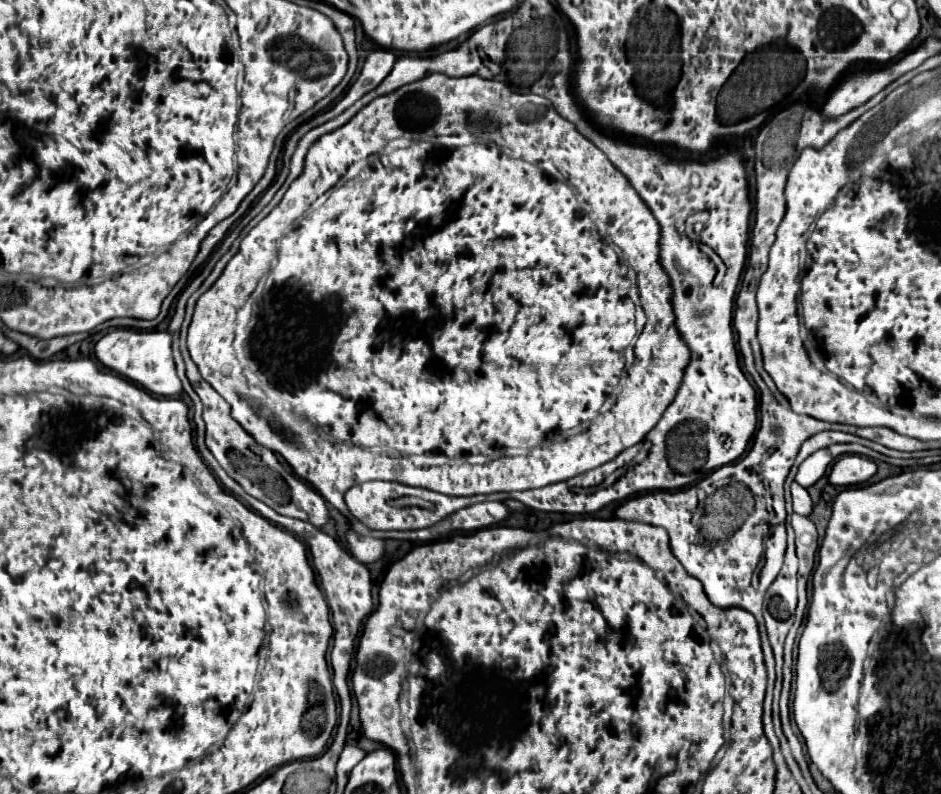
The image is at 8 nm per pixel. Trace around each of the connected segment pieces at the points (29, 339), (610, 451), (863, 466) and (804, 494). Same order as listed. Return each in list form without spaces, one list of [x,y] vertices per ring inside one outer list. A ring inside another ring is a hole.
[[[3,328],[3,334],[9,340],[23,346],[25,350],[29,350],[29,354],[37,360],[47,360],[61,350],[61,338],[57,338],[57,340],[37,340],[33,336],[25,336],[23,332],[13,332],[11,328]]]
[[[429,74],[429,76],[427,76],[427,78],[423,78],[423,80],[417,80],[417,82],[411,82],[411,84],[405,84],[405,86],[403,86],[403,88],[399,88],[399,90],[395,90],[395,92],[391,92],[391,94],[385,94],[385,96],[379,96],[379,98],[375,98],[375,100],[373,100],[373,102],[369,102],[369,104],[367,104],[367,106],[365,106],[365,108],[361,108],[361,110],[359,110],[359,112],[357,112],[357,114],[355,114],[355,116],[353,116],[353,118],[351,118],[351,120],[349,120],[349,122],[347,122],[347,124],[345,124],[345,126],[341,126],[341,128],[337,128],[337,130],[333,130],[333,132],[329,132],[329,134],[325,134],[325,136],[321,136],[321,138],[319,138],[319,140],[317,140],[317,142],[315,142],[315,144],[313,144],[313,146],[311,146],[311,148],[309,148],[309,152],[307,152],[307,156],[305,156],[305,168],[303,168],[303,174],[301,174],[301,176],[299,176],[299,178],[297,178],[297,180],[293,180],[293,184],[291,184],[291,186],[289,186],[289,190],[287,190],[287,192],[285,192],[285,196],[283,196],[283,200],[281,200],[281,202],[279,202],[279,206],[277,206],[277,208],[273,208],[273,210],[271,210],[271,214],[269,214],[269,216],[265,216],[265,218],[263,218],[263,220],[261,220],[261,222],[259,222],[259,224],[257,224],[257,226],[255,226],[255,228],[253,228],[253,230],[251,230],[251,232],[249,232],[249,234],[247,234],[247,236],[245,236],[245,238],[243,238],[243,240],[241,240],[241,250],[239,250],[239,252],[237,252],[237,254],[235,254],[235,256],[233,256],[233,258],[231,258],[231,262],[229,262],[229,264],[227,264],[227,268],[225,268],[225,270],[223,270],[223,274],[221,274],[221,276],[219,276],[219,278],[217,278],[217,282],[215,282],[215,284],[213,284],[213,286],[211,286],[211,288],[209,288],[209,290],[207,290],[207,292],[205,292],[205,294],[203,294],[203,296],[201,296],[201,298],[199,298],[199,300],[197,300],[197,306],[195,306],[195,314],[193,314],[193,322],[191,322],[191,326],[189,326],[189,336],[187,336],[187,346],[189,346],[189,354],[191,354],[191,360],[193,360],[193,362],[195,362],[195,364],[197,364],[197,368],[199,368],[199,372],[201,372],[201,376],[203,376],[203,378],[205,378],[205,380],[207,380],[207,382],[209,382],[209,384],[211,384],[211,386],[213,386],[213,388],[215,388],[215,390],[217,390],[217,392],[219,392],[219,394],[221,394],[221,396],[223,396],[223,398],[225,398],[225,400],[227,400],[227,402],[229,402],[229,404],[231,404],[231,414],[233,414],[233,418],[235,418],[235,420],[237,420],[237,422],[239,422],[239,424],[241,424],[241,426],[243,426],[243,428],[245,428],[245,430],[247,430],[247,432],[249,432],[249,434],[251,434],[251,436],[253,436],[253,438],[255,438],[255,440],[257,440],[257,442],[259,442],[259,444],[261,444],[261,446],[265,446],[265,448],[269,448],[269,450],[273,450],[273,452],[277,452],[277,454],[281,454],[281,456],[283,456],[283,458],[285,458],[285,460],[287,460],[287,462],[289,462],[289,464],[291,464],[291,466],[293,466],[293,470],[295,470],[295,472],[297,472],[297,476],[299,476],[299,478],[303,478],[303,480],[307,480],[307,482],[309,482],[309,484],[311,484],[311,486],[313,486],[313,488],[315,488],[315,490],[317,490],[317,492],[319,492],[319,494],[321,494],[321,496],[323,496],[323,498],[325,498],[325,500],[327,500],[327,502],[329,502],[329,504],[331,504],[331,506],[335,506],[335,508],[337,508],[337,510],[341,510],[341,514],[343,514],[343,516],[345,516],[345,517],[346,517],[346,518],[347,518],[347,519],[348,519],[348,521],[349,521],[349,524],[350,524],[350,527],[351,527],[351,528],[353,528],[353,530],[357,530],[357,532],[359,532],[359,534],[367,534],[367,536],[375,536],[375,538],[397,538],[397,540],[411,540],[411,542],[433,542],[433,540],[441,540],[441,538],[445,538],[445,536],[449,536],[449,534],[451,534],[451,532],[457,532],[457,530],[481,530],[481,528],[489,528],[489,526],[495,526],[495,524],[499,524],[499,522],[501,522],[501,520],[505,520],[505,518],[507,518],[507,514],[509,514],[509,510],[507,510],[507,506],[505,506],[505,504],[501,504],[501,502],[481,502],[481,504],[473,504],[473,506],[469,506],[469,508],[463,508],[463,510],[459,510],[459,512],[455,512],[455,514],[451,514],[451,516],[447,516],[447,518],[445,518],[445,520],[441,520],[441,522],[437,522],[437,524],[433,524],[433,526],[429,526],[429,528],[421,528],[421,530],[405,530],[405,532],[377,532],[377,530],[371,530],[371,529],[369,529],[369,528],[368,528],[368,527],[366,527],[366,526],[365,526],[365,525],[364,525],[364,524],[363,524],[363,523],[362,523],[362,522],[361,522],[361,521],[359,521],[359,520],[358,520],[358,519],[356,519],[356,518],[355,518],[355,517],[354,517],[354,516],[352,516],[352,514],[351,514],[351,512],[349,512],[349,508],[347,508],[347,504],[345,504],[345,492],[347,492],[347,490],[349,490],[349,488],[353,488],[353,486],[357,486],[357,484],[361,484],[361,482],[366,482],[366,481],[371,481],[371,480],[385,480],[385,481],[394,481],[394,480],[395,480],[395,482],[403,482],[403,484],[409,484],[409,486],[421,486],[421,488],[429,488],[429,490],[435,490],[435,492],[441,492],[441,494],[451,494],[451,496],[473,496],[473,494],[491,494],[491,492],[513,492],[513,490],[529,490],[529,488],[541,488],[541,486],[547,486],[547,484],[555,484],[555,482],[563,482],[563,480],[569,480],[569,478],[573,478],[573,476],[577,476],[577,474],[583,474],[583,472],[587,472],[587,470],[591,470],[591,468],[597,468],[597,466],[601,466],[601,464],[605,464],[605,462],[609,462],[609,460],[613,460],[613,458],[615,458],[615,456],[617,456],[617,454],[619,454],[619,452],[623,452],[623,450],[625,450],[625,448],[629,448],[629,446],[633,446],[633,444],[637,444],[637,442],[641,442],[641,440],[643,440],[643,438],[645,438],[645,434],[647,434],[647,432],[649,432],[649,430],[651,430],[651,428],[653,428],[653,426],[655,426],[655,424],[657,424],[657,422],[659,422],[659,418],[661,418],[661,414],[663,414],[663,412],[665,412],[665,408],[667,408],[667,406],[669,406],[669,404],[671,404],[671,400],[673,400],[673,396],[675,396],[675,392],[677,392],[677,388],[679,388],[679,384],[681,384],[681,378],[683,378],[683,370],[685,370],[685,366],[687,366],[687,364],[689,364],[689,348],[687,348],[687,346],[685,346],[685,342],[683,342],[683,340],[681,340],[681,338],[679,338],[679,336],[677,336],[677,328],[675,328],[675,316],[673,316],[673,308],[671,308],[671,286],[669,286],[669,278],[667,278],[667,274],[665,274],[665,272],[663,272],[663,268],[661,268],[661,266],[659,266],[659,224],[657,224],[657,220],[655,220],[655,218],[653,218],[653,216],[651,216],[651,210],[649,210],[649,206],[647,206],[647,204],[645,204],[645,202],[643,202],[643,200],[641,200],[641,196],[639,196],[639,194],[637,194],[637,190],[635,190],[635,188],[633,188],[633,186],[631,186],[631,184],[629,184],[629,180],[627,180],[627,176],[625,176],[625,174],[623,174],[623,172],[619,172],[619,170],[617,170],[617,168],[615,168],[615,166],[613,166],[613,164],[611,164],[611,160],[609,160],[609,158],[607,158],[607,156],[605,156],[605,154],[603,154],[603,152],[601,152],[601,150],[599,150],[599,148],[597,148],[597,146],[595,146],[595,144],[591,144],[591,140],[587,140],[587,138],[585,138],[585,136],[583,136],[583,134],[581,134],[581,132],[577,132],[577,128],[575,128],[575,126],[573,126],[573,124],[571,124],[571,122],[569,122],[569,120],[565,120],[565,118],[561,118],[561,116],[559,116],[559,114],[557,114],[557,110],[555,110],[555,108],[553,108],[553,104],[551,104],[551,102],[549,102],[549,100],[547,100],[547,98],[543,98],[543,96],[535,96],[535,94],[531,94],[531,96],[523,96],[523,94],[517,94],[517,92],[513,92],[513,90],[511,90],[511,88],[509,88],[509,86],[507,86],[507,84],[503,84],[503,82],[497,82],[497,80],[485,80],[485,78],[481,78],[481,76],[463,76],[463,78],[449,78],[449,76],[445,76],[445,74]],[[419,124],[427,124],[427,132],[425,132],[425,134],[421,134],[421,128],[419,128]],[[451,134],[455,134],[455,136],[473,136],[473,138],[471,138],[471,140],[473,140],[473,142],[475,142],[475,144],[473,144],[473,142],[471,142],[471,144],[465,144],[465,146],[443,146],[443,144],[441,144],[441,140],[439,140],[439,138],[443,138],[443,136],[451,136]],[[523,152],[529,152],[529,162],[531,162],[531,164],[529,164],[529,162],[527,162],[527,160],[523,160],[523,158],[521,158],[521,156],[525,156],[525,154],[523,154]],[[325,188],[332,188],[332,189],[331,189],[331,190],[330,190],[330,192],[328,192],[328,193],[327,193],[327,192],[326,192],[326,193],[325,193],[325,194],[324,194],[324,195],[322,195],[322,196],[321,196],[321,192],[325,192]],[[377,250],[393,250],[393,258],[391,258],[391,260],[387,260],[387,262],[385,262],[385,258],[383,258],[383,260],[381,260],[381,252],[377,252]],[[373,252],[377,252],[377,254],[375,254],[375,260],[373,260],[373,264],[369,264],[369,266],[367,266],[367,268],[365,268],[365,270],[363,270],[363,264],[367,264],[367,260],[371,260],[371,258],[373,258]],[[295,340],[303,340],[303,346],[295,346]],[[583,422],[589,422],[589,428],[587,428],[587,430],[585,430],[585,432],[581,432],[581,434],[573,434],[573,436],[569,436],[569,435],[571,435],[571,434],[572,434],[572,432],[573,432],[573,430],[569,430],[569,428],[575,428],[575,426],[577,426],[577,424],[583,424]],[[553,432],[557,432],[557,433],[555,433],[555,434],[554,434],[554,436],[553,436],[553,439],[552,439],[552,440],[553,440],[553,441],[558,441],[558,440],[563,440],[563,439],[565,439],[565,438],[566,438],[566,437],[567,437],[567,436],[569,436],[569,438],[567,438],[567,440],[563,440],[563,442],[559,442],[559,444],[553,444],[553,442],[549,442],[549,440],[547,440],[547,436],[549,436],[549,434],[553,434]],[[503,446],[513,446],[513,448],[527,448],[527,450],[531,450],[531,452],[529,452],[529,454],[525,454],[525,456],[503,456],[503,458],[497,458],[497,460],[491,460],[491,462],[487,462],[487,464],[469,464],[469,462],[463,462],[463,464],[455,464],[455,466],[453,466],[453,464],[451,464],[451,466],[449,466],[449,464],[445,464],[445,466],[439,466],[439,468],[433,468],[433,466],[423,466],[423,468],[417,468],[417,466],[415,466],[415,468],[413,468],[413,470],[409,470],[409,456],[407,456],[407,454],[423,454],[423,452],[443,452],[443,454],[447,454],[447,456],[451,456],[451,454],[491,454],[491,452],[493,452],[493,450],[495,450],[495,448],[503,448]]]
[[[849,454],[843,456],[831,470],[829,482],[835,486],[855,486],[863,484],[877,474],[877,464],[865,456]]]
[[[793,482],[791,484],[791,494],[793,494],[793,510],[801,516],[809,516],[811,510],[813,510],[813,502],[811,502],[809,492],[801,484]]]

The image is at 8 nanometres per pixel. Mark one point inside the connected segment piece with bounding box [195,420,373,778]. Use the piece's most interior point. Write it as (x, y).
(347, 585)

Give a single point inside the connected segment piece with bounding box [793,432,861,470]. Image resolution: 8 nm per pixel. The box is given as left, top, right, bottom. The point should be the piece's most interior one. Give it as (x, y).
(823, 439)

